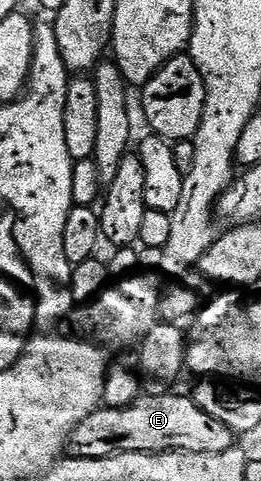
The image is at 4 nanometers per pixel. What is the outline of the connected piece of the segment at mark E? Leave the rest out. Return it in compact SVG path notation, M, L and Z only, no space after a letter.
M142 394L124 409L102 406L79 423L69 435L68 454L75 459L102 459L122 451L162 455L165 451L187 453L227 453L234 450L235 433L223 421L211 417L186 395Z

